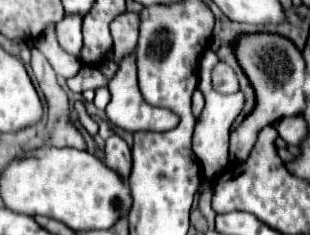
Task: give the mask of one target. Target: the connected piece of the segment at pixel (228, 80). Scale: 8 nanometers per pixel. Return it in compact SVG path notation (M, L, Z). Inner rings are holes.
M218 63L212 71L212 83L218 87L220 93L236 93L240 89L238 77L234 73L234 69L226 63Z

